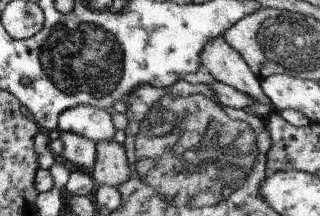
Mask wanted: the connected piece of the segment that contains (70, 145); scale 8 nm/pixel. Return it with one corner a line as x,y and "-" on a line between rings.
60,131
59,137
64,149
58,158
71,169
79,168
91,173
96,159
96,144
82,134
69,131

